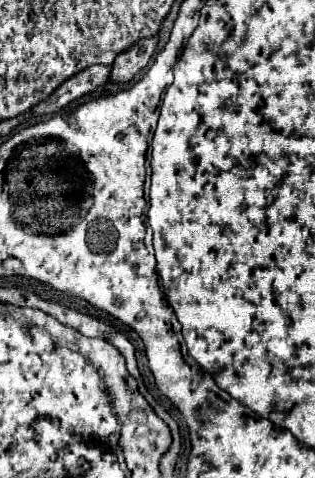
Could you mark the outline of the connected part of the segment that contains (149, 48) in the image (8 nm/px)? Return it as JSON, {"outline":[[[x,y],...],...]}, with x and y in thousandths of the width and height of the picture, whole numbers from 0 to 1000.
{"outline":[[[492,71],[479,79],[448,79],[410,105],[390,105],[359,130],[352,167],[384,172],[384,176],[416,172],[473,134],[479,117],[492,113],[498,88],[505,88],[505,71]]]}

